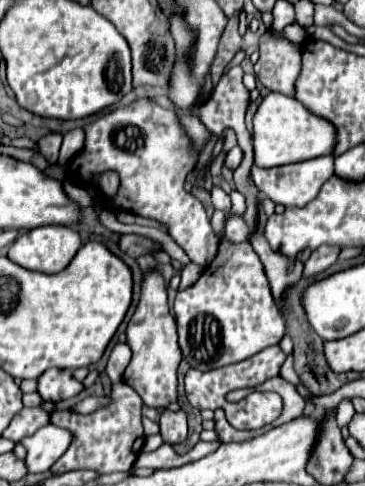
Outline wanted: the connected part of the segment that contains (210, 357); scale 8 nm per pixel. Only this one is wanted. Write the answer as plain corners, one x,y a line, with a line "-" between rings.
222,236
212,264
198,282
176,294
174,312
182,356
202,372
242,362
268,346
280,344
286,334
258,254
250,244
232,244

